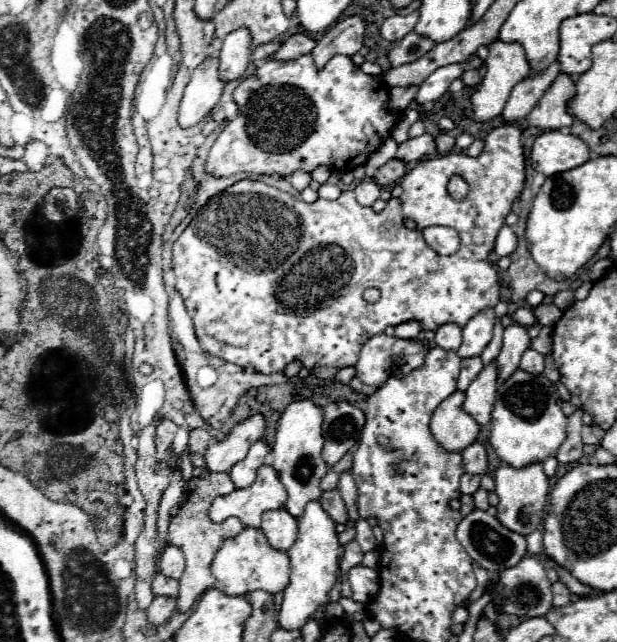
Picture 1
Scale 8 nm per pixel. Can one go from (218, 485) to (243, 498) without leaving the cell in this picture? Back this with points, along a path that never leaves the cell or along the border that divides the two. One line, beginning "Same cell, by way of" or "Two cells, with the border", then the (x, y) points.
Two cells, with the border (236, 488), (228, 495), (217, 497), (213, 501), (209, 509), (209, 517), (217, 523), (222, 523), (228, 518), (237, 518), (241, 520), (245, 527)

